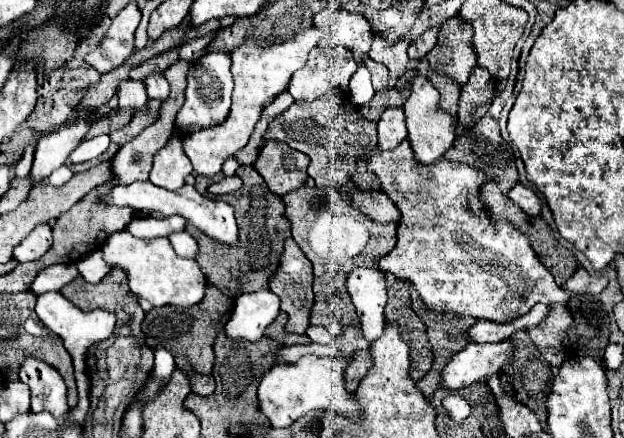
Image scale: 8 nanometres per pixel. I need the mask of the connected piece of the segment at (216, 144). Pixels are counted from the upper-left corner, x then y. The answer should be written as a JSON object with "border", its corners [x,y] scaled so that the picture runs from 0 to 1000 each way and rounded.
{"border":[[[495,64],[454,100],[438,100],[428,110],[415,105],[405,91],[396,91],[370,123],[370,137],[373,137],[370,169],[377,183],[377,205],[373,205],[373,237],[370,237],[370,256],[367,256],[364,274],[357,283],[351,283],[348,292],[303,306],[293,329],[296,352],[303,356],[309,388],[316,397],[345,402],[348,393],[354,393],[357,370],[364,361],[377,356],[377,347],[386,342],[399,324],[405,292],[409,292],[412,274],[418,269],[418,256],[421,256],[428,228],[434,219],[444,219],[447,210],[460,210],[470,164],[489,151],[492,123],[508,105],[514,82],[518,82],[518,73],[511,64]]]}

